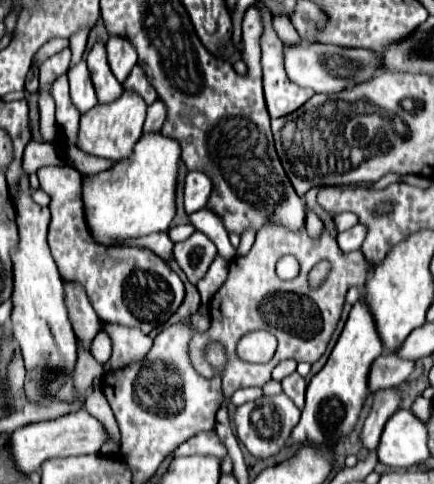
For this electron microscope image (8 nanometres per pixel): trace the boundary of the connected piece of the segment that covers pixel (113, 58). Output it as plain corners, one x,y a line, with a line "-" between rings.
111,36
107,42
107,58
113,74
123,84
131,68
137,64
137,50
133,48
133,44
129,44
129,40
121,36

